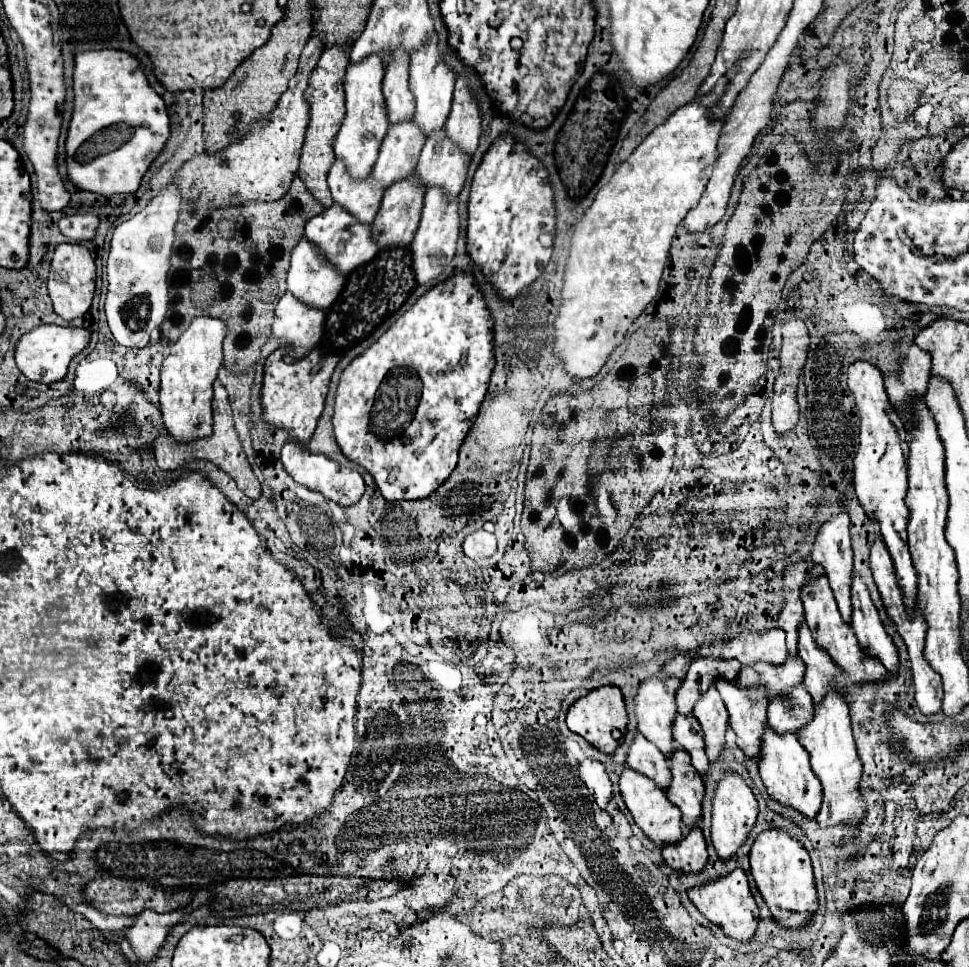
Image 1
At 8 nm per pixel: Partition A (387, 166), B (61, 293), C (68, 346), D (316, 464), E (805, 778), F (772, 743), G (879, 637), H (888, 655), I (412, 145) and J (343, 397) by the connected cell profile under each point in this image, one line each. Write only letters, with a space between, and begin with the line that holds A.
A I
B
C
D
E F
G H
J

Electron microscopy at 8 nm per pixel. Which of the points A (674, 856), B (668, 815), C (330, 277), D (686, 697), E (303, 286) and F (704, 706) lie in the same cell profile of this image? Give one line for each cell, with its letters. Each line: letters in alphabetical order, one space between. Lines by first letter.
A
B
C E
D
F

